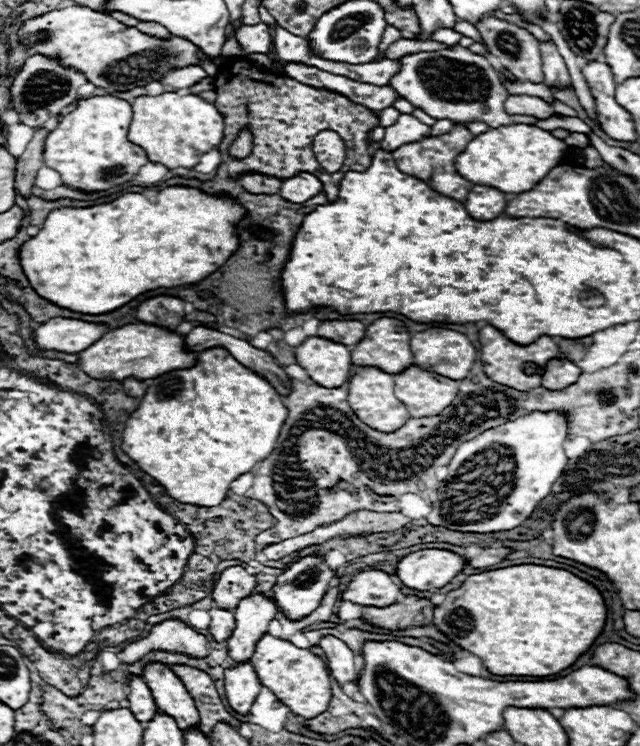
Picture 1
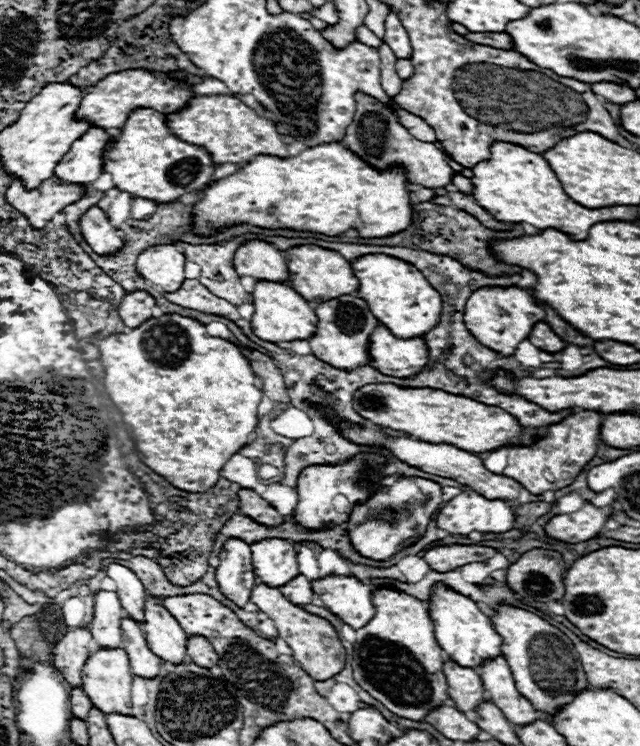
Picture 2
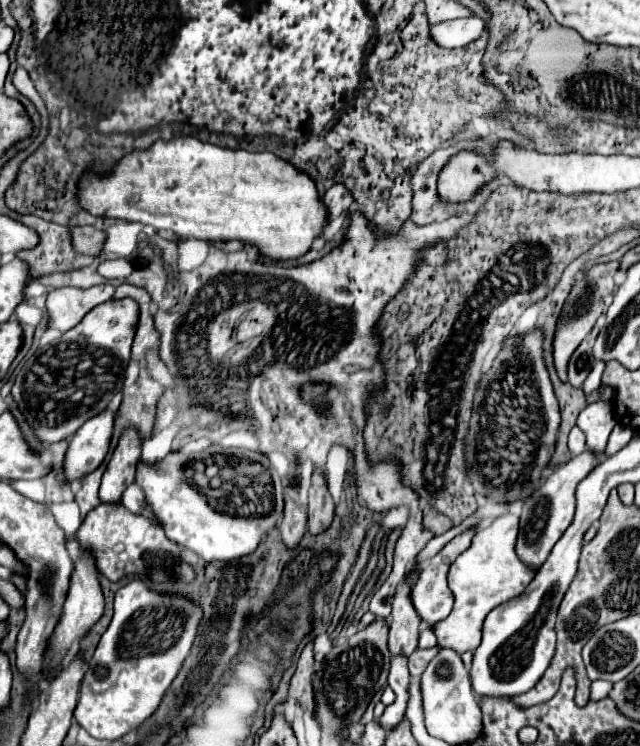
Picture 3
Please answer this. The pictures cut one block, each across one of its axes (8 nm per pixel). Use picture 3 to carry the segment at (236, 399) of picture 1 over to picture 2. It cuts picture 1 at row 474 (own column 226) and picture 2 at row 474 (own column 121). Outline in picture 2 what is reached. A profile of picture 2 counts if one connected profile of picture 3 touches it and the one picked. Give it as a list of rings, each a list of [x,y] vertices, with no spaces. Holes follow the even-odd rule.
[[[162,314],[132,328],[128,334],[106,336],[100,340],[98,350],[106,372],[106,392],[122,412],[128,436],[134,440],[142,462],[180,490],[206,492],[212,488],[220,478],[222,466],[248,444],[248,434],[258,424],[262,390],[256,388],[256,376],[240,348],[224,338],[208,336],[206,326],[194,318]]]

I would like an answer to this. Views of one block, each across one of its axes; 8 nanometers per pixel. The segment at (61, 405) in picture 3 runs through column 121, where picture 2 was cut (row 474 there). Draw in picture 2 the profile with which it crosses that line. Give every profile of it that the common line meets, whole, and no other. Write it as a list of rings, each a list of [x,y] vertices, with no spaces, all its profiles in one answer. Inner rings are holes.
[[[372,450],[372,452],[362,452],[356,454],[354,458],[346,460],[344,464],[314,464],[308,466],[300,472],[298,476],[298,506],[292,512],[294,520],[310,530],[320,530],[320,528],[328,528],[332,524],[342,524],[350,518],[350,514],[336,514],[332,500],[334,496],[342,494],[348,498],[348,502],[352,506],[356,506],[358,502],[366,502],[374,488],[378,488],[378,480],[384,476],[382,468],[388,464],[388,454],[384,454],[384,450]]]

